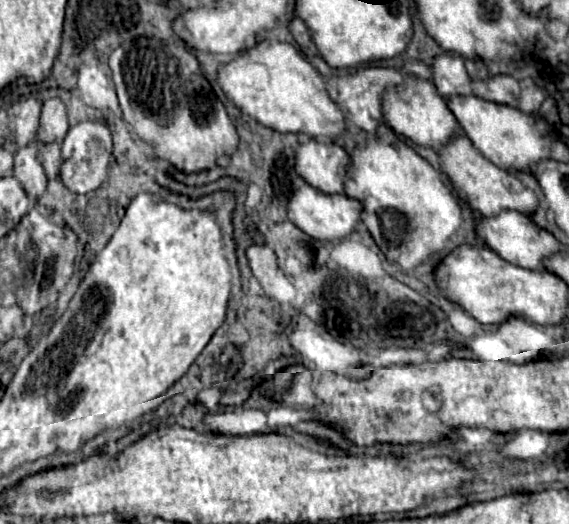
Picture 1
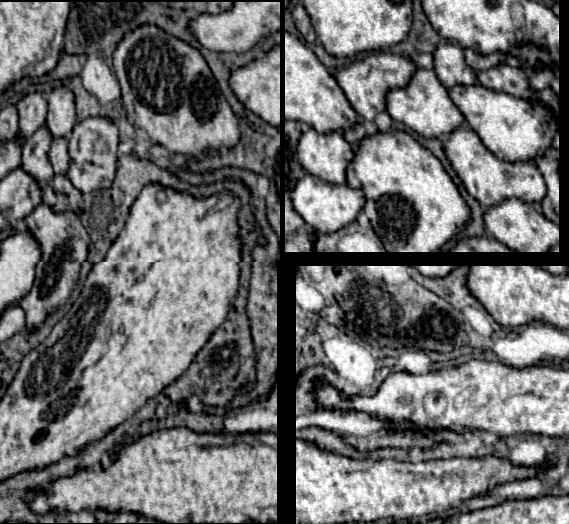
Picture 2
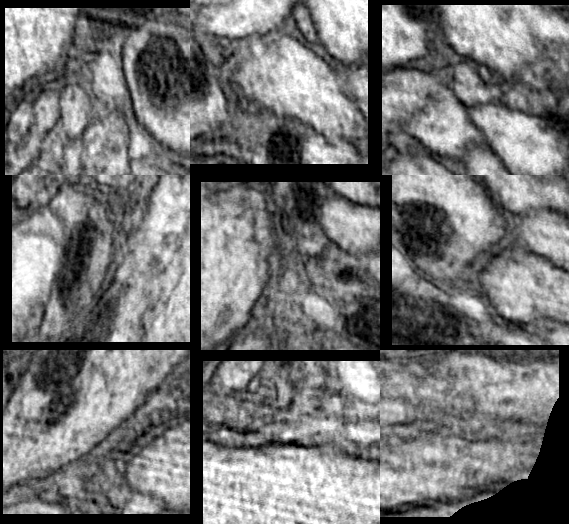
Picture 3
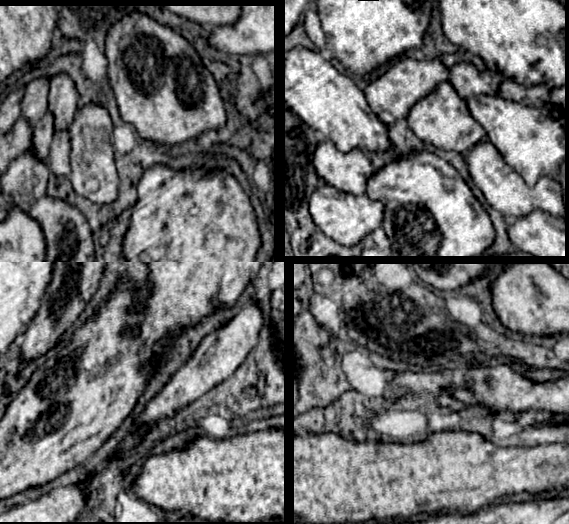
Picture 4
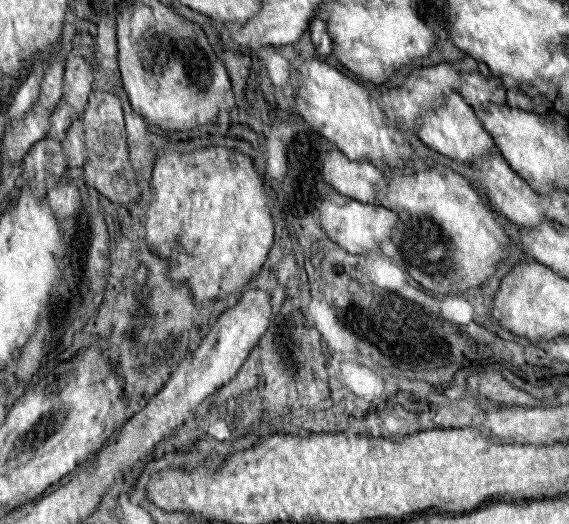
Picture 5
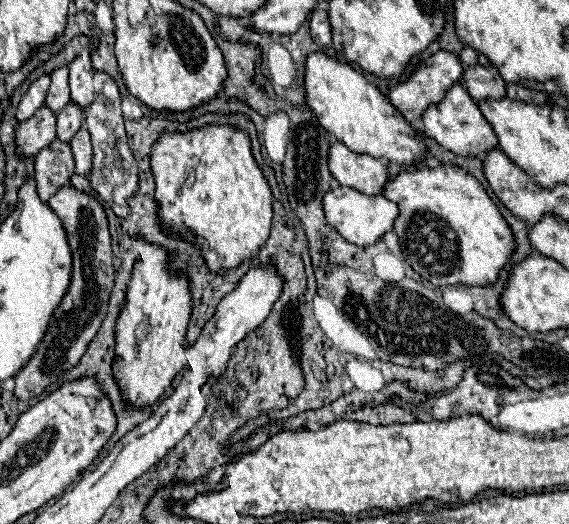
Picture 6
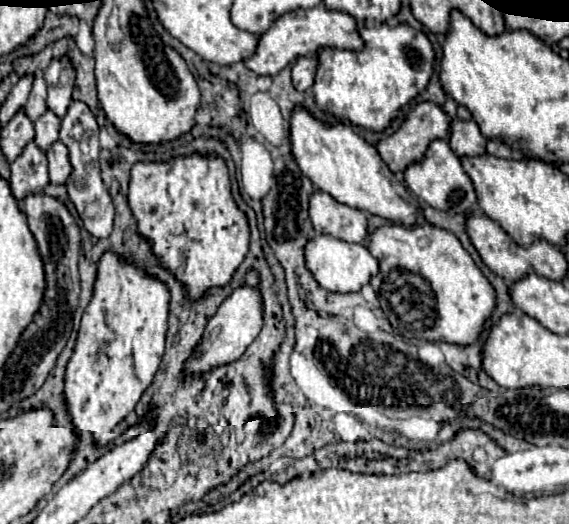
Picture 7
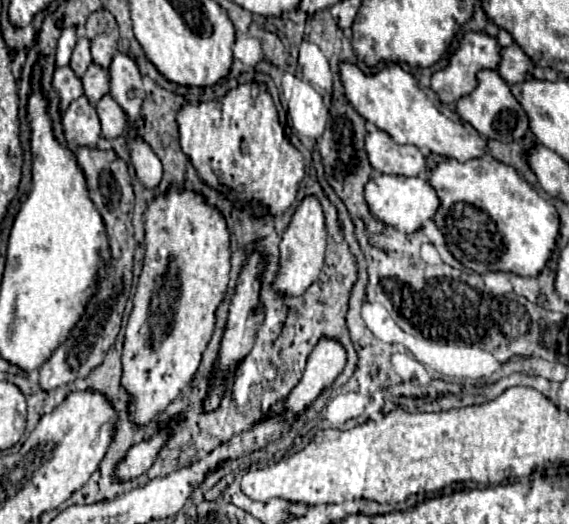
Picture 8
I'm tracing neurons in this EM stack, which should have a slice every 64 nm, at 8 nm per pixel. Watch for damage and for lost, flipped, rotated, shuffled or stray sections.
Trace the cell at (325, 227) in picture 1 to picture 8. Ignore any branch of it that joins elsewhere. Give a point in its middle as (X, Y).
(403, 203)

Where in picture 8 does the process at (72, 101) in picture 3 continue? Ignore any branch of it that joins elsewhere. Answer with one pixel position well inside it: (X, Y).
(103, 31)

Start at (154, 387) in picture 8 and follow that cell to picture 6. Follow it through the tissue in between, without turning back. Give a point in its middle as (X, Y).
(157, 328)

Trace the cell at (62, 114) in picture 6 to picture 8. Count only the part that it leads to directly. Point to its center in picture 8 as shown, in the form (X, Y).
(95, 85)

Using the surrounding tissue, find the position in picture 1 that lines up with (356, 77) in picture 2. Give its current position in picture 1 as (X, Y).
(358, 90)

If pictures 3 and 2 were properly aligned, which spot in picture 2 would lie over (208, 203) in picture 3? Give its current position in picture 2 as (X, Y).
(192, 198)

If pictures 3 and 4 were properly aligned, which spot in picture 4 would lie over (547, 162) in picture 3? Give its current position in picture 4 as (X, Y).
(540, 152)

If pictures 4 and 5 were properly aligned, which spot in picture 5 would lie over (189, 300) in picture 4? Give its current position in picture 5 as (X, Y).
(190, 303)

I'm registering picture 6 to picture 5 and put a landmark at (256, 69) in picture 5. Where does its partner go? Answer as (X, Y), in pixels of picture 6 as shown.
(253, 59)

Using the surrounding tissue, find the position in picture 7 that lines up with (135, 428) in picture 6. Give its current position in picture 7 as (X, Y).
(110, 444)

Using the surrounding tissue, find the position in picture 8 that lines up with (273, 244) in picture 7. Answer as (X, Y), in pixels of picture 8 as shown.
(325, 185)

